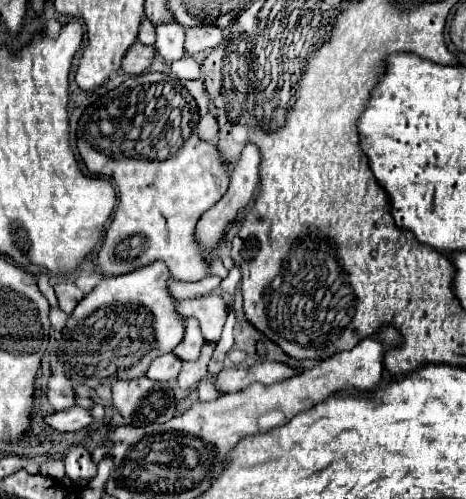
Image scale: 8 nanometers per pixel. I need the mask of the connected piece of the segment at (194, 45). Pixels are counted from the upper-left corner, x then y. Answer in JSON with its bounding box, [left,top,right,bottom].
[185,25,223,55]

